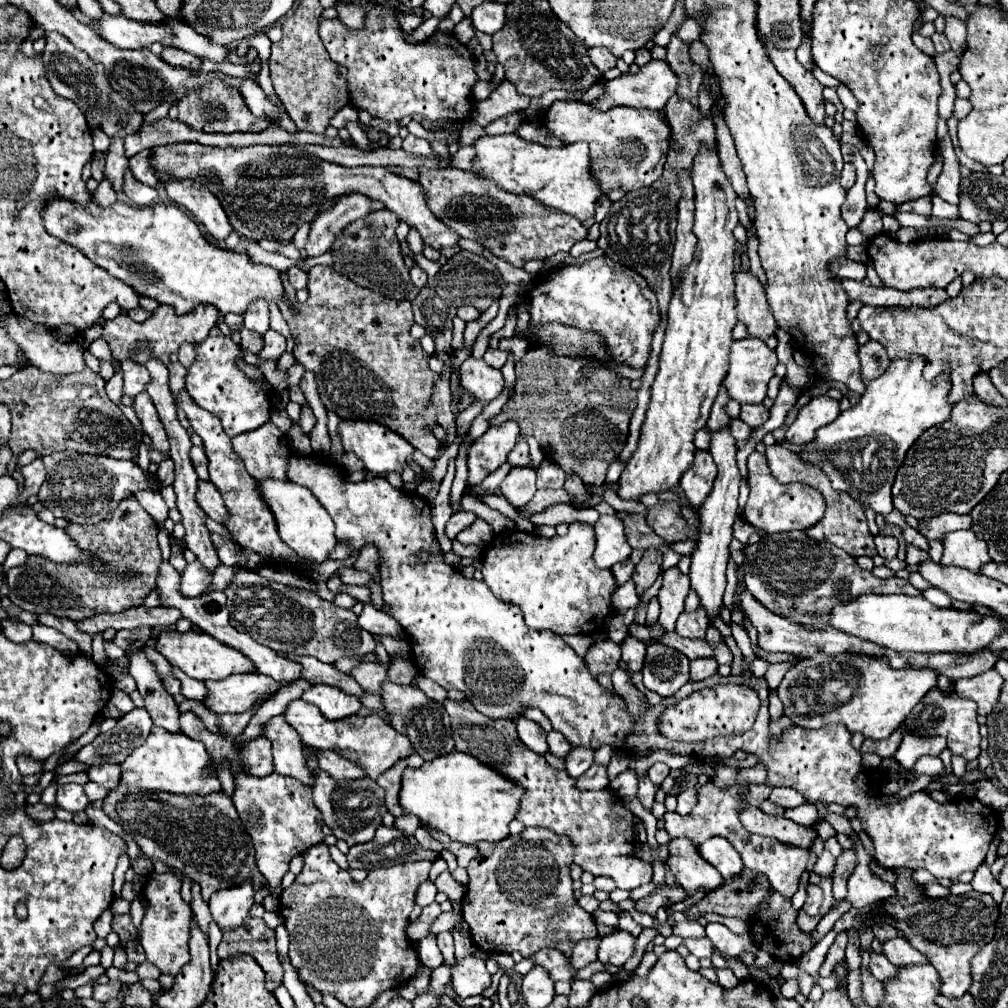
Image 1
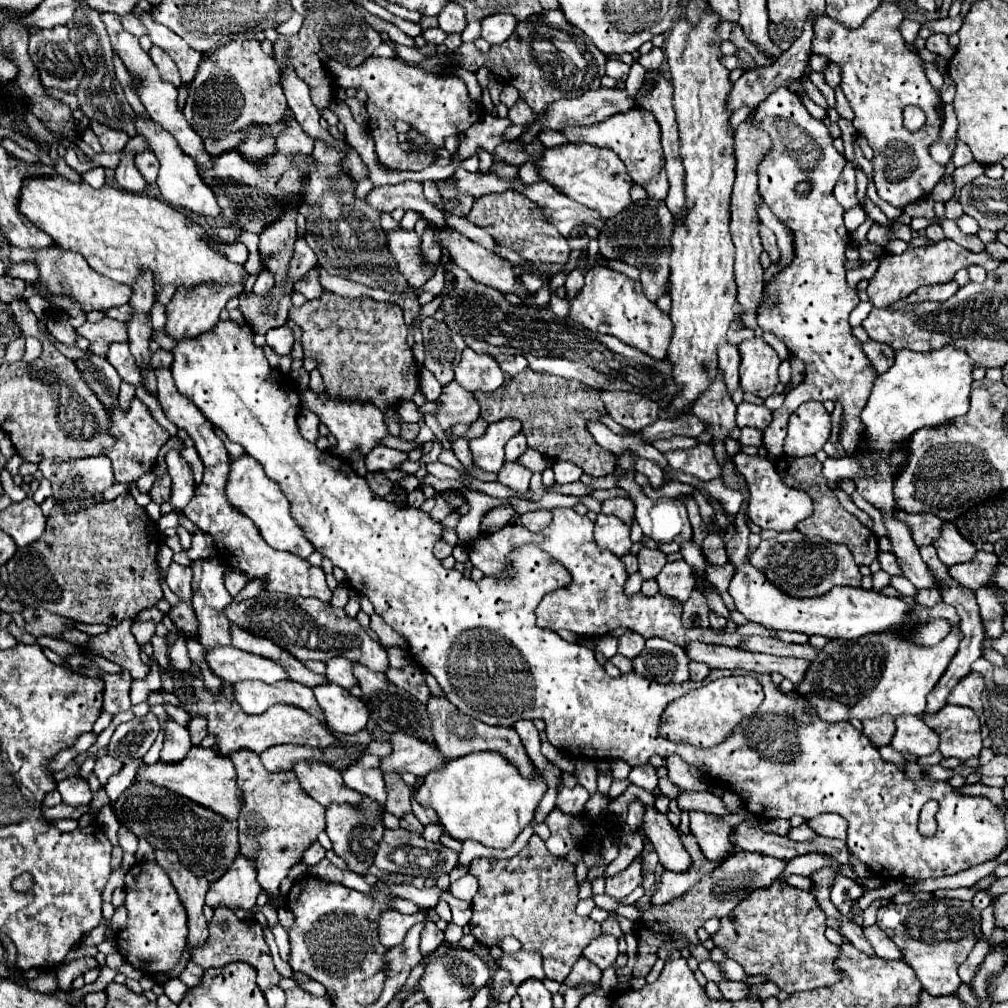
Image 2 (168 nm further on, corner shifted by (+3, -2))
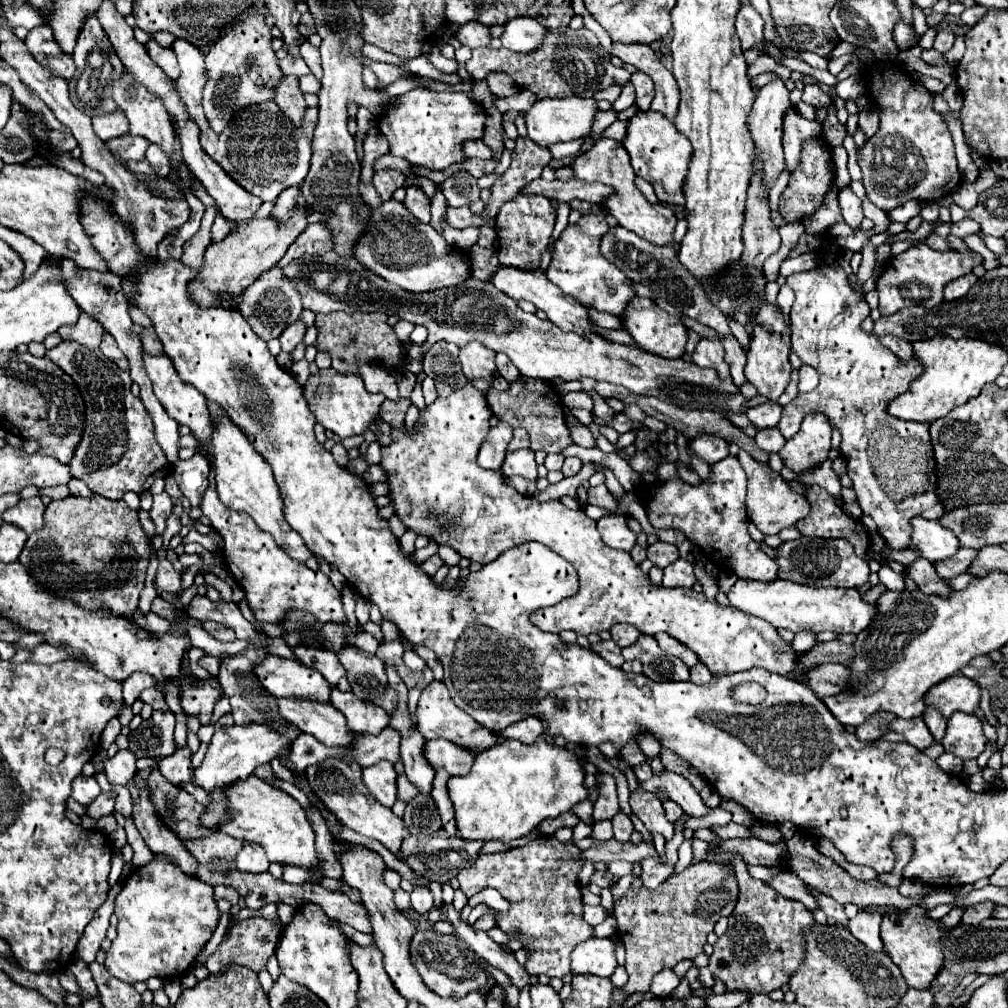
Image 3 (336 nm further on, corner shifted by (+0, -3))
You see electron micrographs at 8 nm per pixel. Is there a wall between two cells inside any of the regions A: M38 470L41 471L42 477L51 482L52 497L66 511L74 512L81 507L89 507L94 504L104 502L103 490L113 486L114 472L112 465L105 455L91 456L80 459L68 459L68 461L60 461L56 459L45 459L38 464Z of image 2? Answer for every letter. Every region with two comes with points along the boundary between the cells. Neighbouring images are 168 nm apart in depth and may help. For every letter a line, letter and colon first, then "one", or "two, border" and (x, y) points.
A: one

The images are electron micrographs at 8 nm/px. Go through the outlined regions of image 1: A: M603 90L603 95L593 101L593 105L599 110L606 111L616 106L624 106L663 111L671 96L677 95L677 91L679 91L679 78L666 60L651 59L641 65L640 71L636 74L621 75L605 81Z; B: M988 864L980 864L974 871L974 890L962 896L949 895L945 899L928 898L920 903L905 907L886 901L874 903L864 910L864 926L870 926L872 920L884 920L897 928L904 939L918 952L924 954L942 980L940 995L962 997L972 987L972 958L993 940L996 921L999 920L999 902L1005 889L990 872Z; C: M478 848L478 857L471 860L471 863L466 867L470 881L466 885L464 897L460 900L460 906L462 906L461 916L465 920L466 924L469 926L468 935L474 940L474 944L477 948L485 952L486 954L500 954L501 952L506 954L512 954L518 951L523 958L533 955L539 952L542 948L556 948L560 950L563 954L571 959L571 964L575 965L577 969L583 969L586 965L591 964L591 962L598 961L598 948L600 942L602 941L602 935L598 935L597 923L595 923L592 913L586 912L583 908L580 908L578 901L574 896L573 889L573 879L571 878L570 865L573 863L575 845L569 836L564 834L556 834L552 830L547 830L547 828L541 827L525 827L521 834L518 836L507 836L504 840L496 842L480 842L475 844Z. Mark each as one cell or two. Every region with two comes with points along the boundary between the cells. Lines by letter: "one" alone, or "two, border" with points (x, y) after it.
A: one
B: two, border (974, 889), (988, 893), (998, 903)
C: two, border (597, 935), (580, 939), (573, 946), (570, 957)

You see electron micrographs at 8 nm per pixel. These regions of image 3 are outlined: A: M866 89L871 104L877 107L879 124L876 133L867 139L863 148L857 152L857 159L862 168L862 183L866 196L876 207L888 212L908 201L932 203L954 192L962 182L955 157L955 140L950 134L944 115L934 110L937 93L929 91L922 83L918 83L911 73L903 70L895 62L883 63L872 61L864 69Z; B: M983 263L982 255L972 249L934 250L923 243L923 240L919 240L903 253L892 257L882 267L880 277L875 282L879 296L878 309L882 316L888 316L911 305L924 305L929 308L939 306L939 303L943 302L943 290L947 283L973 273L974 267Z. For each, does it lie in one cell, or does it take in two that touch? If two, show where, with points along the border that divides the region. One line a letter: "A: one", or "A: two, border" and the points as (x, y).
A: one
B: one

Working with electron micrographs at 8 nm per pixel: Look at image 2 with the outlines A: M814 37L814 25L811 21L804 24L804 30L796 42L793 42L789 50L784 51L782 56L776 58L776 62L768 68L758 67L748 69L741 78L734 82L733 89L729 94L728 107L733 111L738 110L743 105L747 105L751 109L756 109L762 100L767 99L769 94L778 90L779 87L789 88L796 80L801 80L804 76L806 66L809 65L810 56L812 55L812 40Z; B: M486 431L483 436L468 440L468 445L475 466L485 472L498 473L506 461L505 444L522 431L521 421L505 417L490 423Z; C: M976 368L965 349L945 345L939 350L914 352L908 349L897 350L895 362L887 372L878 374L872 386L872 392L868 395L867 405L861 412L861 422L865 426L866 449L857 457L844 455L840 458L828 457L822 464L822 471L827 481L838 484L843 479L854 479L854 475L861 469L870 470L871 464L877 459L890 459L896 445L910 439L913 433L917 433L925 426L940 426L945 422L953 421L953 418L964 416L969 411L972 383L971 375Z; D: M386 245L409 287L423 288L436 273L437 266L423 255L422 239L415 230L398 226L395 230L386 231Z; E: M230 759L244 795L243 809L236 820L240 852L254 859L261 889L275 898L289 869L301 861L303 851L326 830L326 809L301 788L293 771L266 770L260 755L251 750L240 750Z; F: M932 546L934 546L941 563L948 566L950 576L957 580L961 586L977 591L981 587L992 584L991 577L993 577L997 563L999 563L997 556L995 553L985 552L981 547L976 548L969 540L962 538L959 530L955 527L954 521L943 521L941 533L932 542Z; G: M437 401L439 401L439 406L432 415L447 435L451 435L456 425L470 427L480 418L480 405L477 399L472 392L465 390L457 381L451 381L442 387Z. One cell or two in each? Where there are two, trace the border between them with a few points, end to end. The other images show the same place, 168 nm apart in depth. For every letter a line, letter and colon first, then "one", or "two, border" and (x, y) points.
A: one
B: one
C: one
D: one
E: one
F: two, border (977, 548), (972, 558), (967, 561), (957, 562), (948, 567)
G: one

